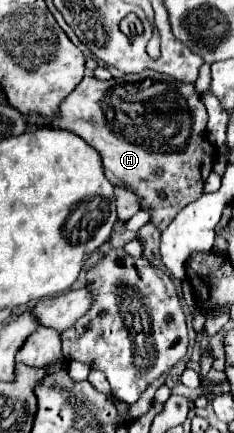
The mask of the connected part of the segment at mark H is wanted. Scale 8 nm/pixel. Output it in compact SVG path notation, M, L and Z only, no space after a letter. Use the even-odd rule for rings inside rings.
M156 70L126 74L122 76L122 80L96 80L94 76L84 76L74 94L70 94L70 98L62 102L62 112L58 114L54 124L58 128L80 134L94 150L98 150L104 160L106 178L114 186L122 186L140 196L142 210L150 214L150 224L160 230L164 230L174 220L174 214L178 214L178 210L204 194L204 180L214 170L216 150L206 138L208 112L196 92L196 86L178 82L168 74L158 74ZM160 192L164 192L166 198L162 198Z

